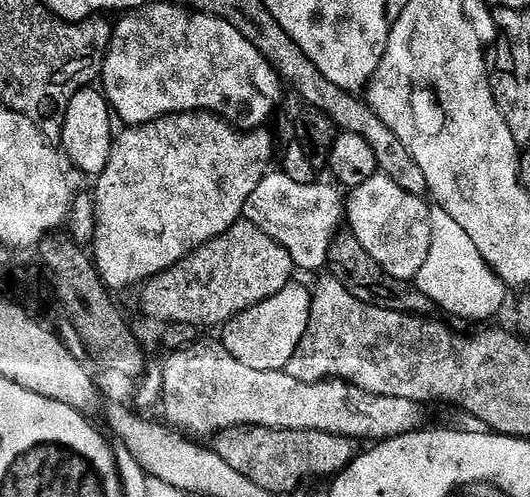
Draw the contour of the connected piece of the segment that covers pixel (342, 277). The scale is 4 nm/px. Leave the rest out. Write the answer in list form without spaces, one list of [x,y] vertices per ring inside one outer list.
[[[339,234],[333,240],[327,268],[336,280],[343,282],[343,286],[347,286],[347,290],[351,290],[351,294],[355,294],[355,298],[359,298],[379,310],[393,310],[407,316],[426,318],[434,315],[433,300],[427,298],[427,294],[423,294],[423,290],[419,290],[416,283],[391,278],[391,274],[387,274],[387,270],[383,270],[383,266],[379,266],[379,262],[375,262],[375,258],[371,258],[371,254],[367,254],[367,250],[363,250],[359,238],[355,238],[351,234]]]

